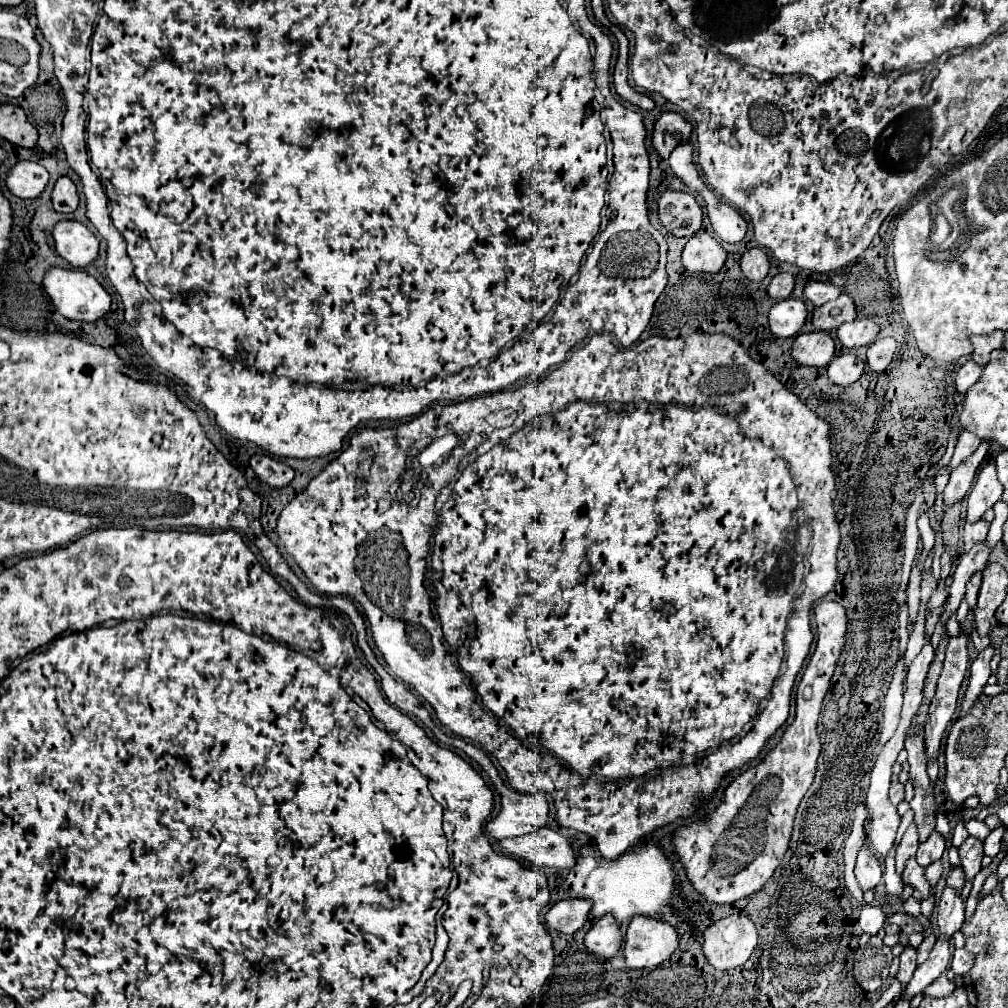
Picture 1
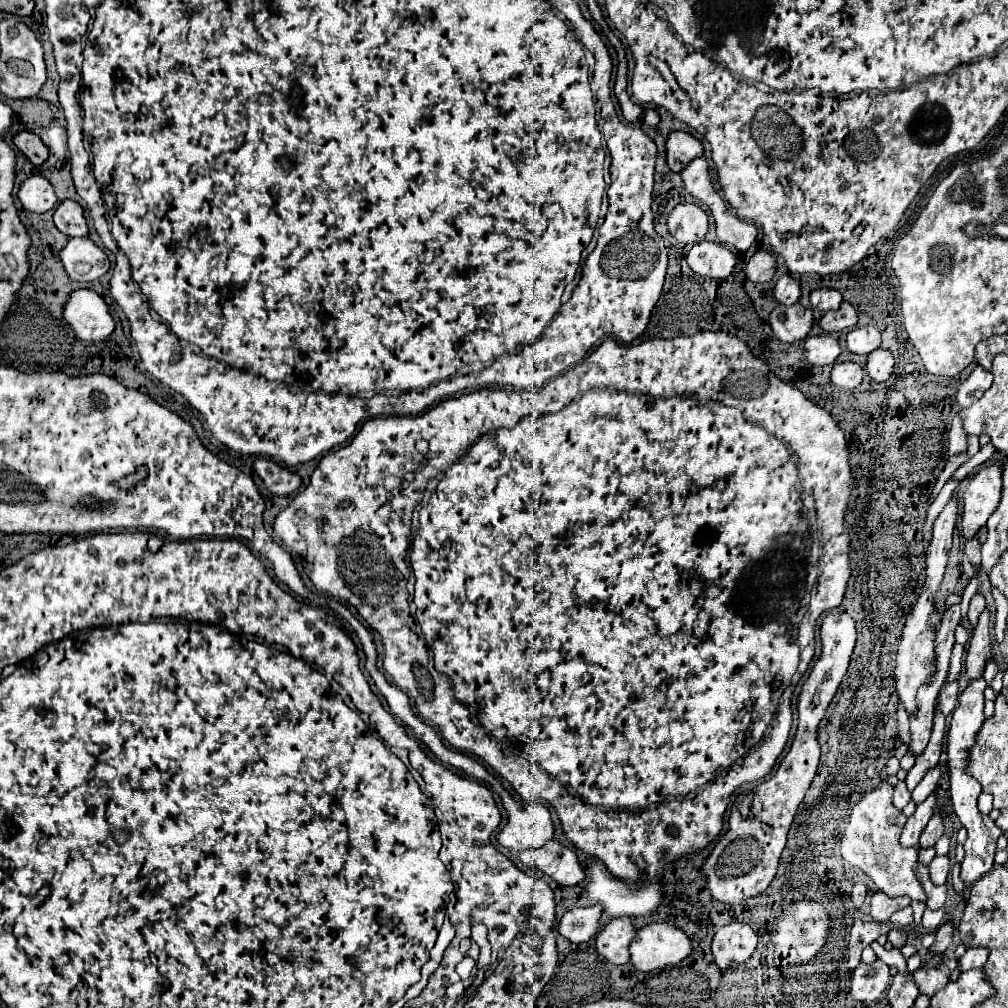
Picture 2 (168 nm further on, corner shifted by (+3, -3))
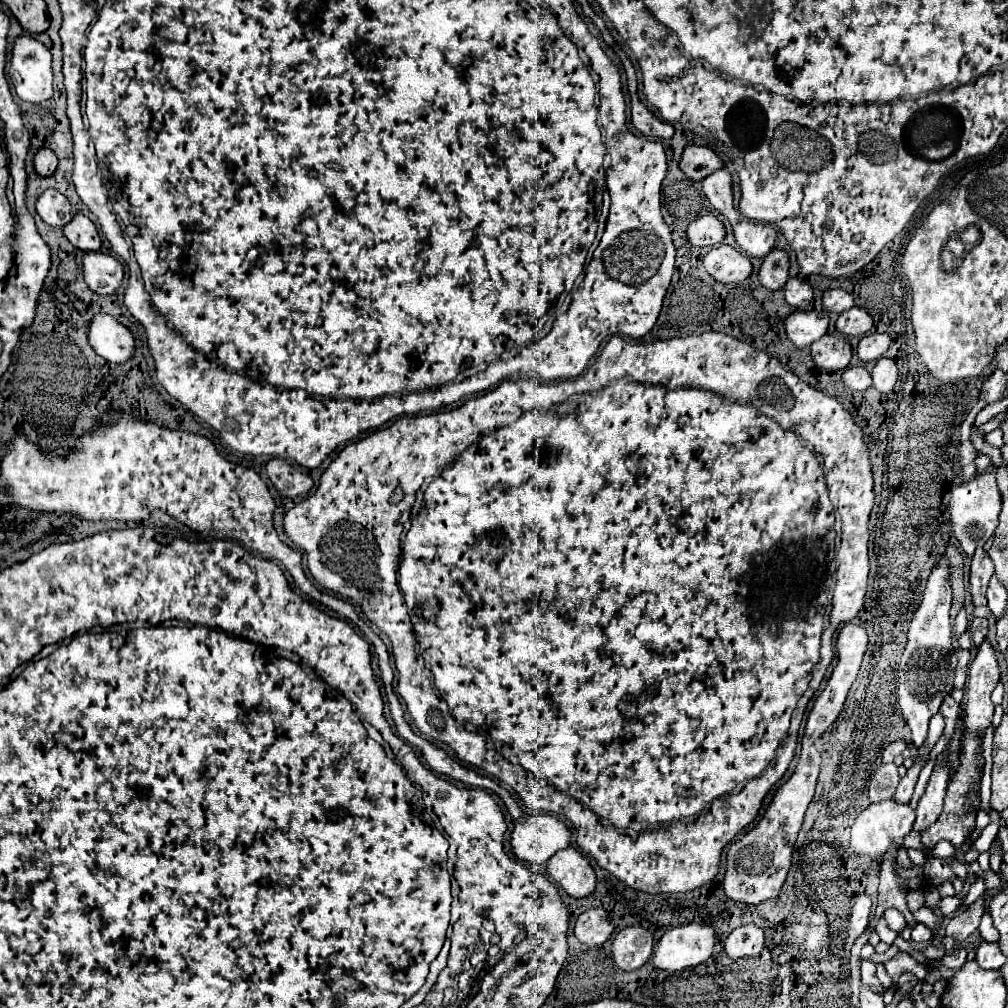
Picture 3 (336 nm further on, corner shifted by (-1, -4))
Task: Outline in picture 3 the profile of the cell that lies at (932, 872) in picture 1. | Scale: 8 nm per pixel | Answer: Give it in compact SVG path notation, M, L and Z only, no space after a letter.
M1003 819L991 822L985 827L979 838L970 845L970 849L976 849L980 853L989 850L1001 826L1005 826L1005 820Z

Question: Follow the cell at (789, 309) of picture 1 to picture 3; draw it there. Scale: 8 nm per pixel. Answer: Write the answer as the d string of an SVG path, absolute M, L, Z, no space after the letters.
M791 311L785 317L787 339L795 347L809 347L813 341L823 337L829 327L827 311Z

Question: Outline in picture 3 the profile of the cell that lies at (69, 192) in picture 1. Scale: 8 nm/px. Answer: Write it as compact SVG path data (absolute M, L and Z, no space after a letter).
M81 213L73 215L73 219L63 227L63 233L81 251L97 251L101 247L101 239L95 229L95 223Z

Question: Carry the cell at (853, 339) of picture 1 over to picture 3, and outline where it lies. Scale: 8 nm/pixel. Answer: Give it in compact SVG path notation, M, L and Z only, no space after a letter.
M867 333L857 345L857 355L861 361L877 361L889 349L889 335L885 333Z

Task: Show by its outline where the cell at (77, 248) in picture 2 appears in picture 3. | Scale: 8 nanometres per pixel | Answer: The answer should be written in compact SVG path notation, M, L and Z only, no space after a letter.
M101 251L83 253L83 277L91 291L109 295L115 293L123 279L123 265Z

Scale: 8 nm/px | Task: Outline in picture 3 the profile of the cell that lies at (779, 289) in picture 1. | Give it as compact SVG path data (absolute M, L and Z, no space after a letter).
M791 277L783 289L785 289L785 301L795 309L807 309L813 301L811 287L797 277Z

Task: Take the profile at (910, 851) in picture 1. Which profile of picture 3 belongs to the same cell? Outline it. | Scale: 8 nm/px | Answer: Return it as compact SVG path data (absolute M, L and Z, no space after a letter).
M943 755L937 757L937 765L935 765L929 785L925 789L925 795L919 799L919 807L915 811L917 819L913 825L915 831L925 831L941 815L943 799L945 799L945 791L947 791L947 783L949 783L949 769L947 769L947 765L943 767L941 759L943 759Z

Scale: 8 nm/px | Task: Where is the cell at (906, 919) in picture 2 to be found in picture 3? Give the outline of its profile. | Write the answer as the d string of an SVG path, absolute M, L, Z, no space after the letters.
M887 909L887 911L885 911L885 919L887 919L887 925L889 925L893 931L897 931L897 933L901 933L901 931L907 927L907 921L905 921L903 913L897 911L897 909Z

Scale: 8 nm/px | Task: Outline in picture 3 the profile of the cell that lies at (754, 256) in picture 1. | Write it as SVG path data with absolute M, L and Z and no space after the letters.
M773 249L761 263L759 281L765 289L781 289L789 277L789 257L781 249Z

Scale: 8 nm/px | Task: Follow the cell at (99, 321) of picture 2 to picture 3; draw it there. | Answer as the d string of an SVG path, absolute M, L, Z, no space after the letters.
M107 313L93 315L87 337L97 355L111 363L125 363L135 349L131 331Z

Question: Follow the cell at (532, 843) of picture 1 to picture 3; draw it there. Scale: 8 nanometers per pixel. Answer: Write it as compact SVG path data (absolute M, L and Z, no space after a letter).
M573 847L557 851L547 861L547 875L571 897L587 897L595 889L595 873L589 859Z

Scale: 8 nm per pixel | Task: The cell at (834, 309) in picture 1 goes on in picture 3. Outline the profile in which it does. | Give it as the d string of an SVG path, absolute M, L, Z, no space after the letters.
M861 307L843 311L835 321L835 329L845 337L863 337L865 333L871 331L871 327L873 327L873 319Z

